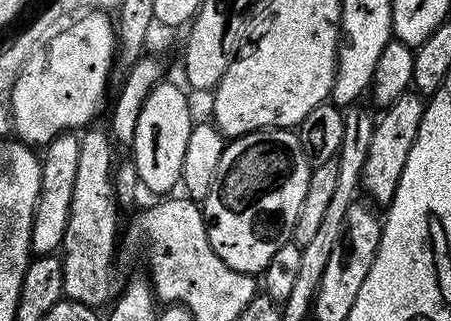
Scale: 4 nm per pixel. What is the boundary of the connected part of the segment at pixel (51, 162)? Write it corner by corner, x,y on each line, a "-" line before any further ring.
62,134
50,140
44,145
40,162
41,189
31,226
31,249
37,256
48,256
60,249
67,230
69,207
75,190
75,169
79,167
78,137
73,134

